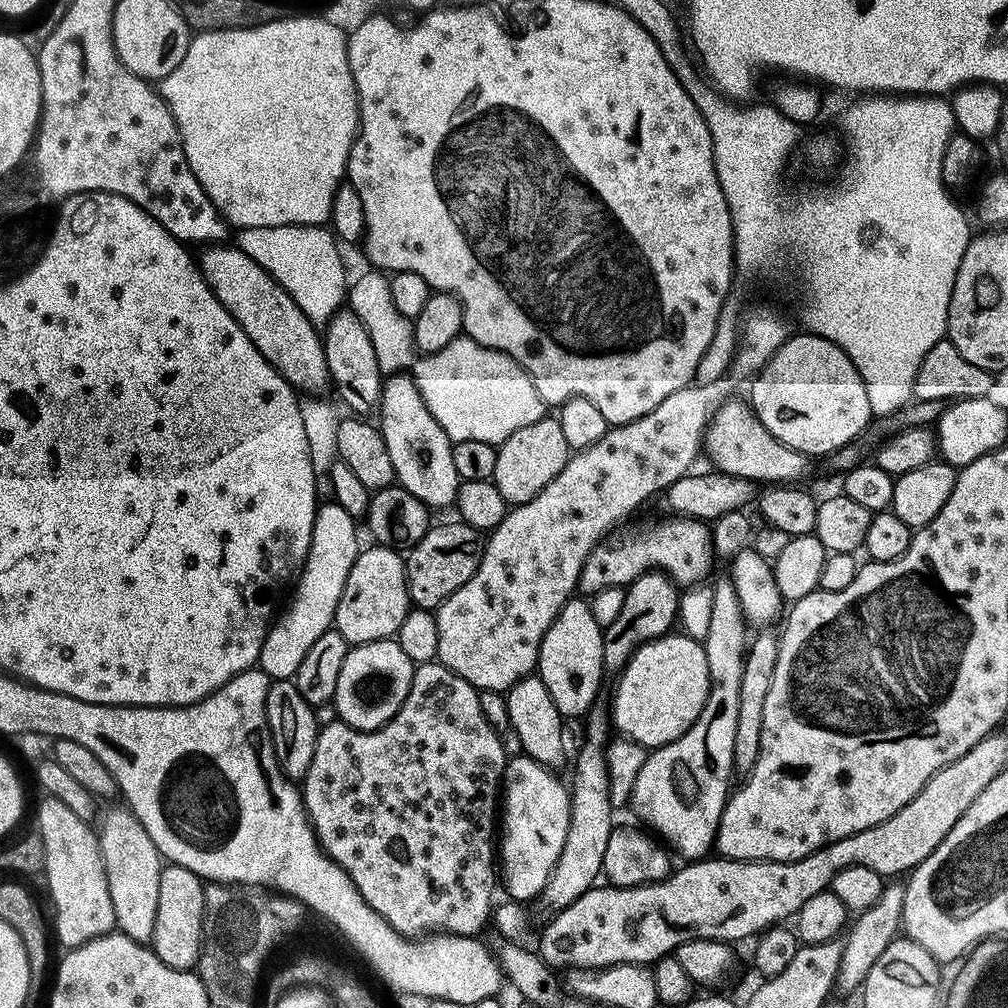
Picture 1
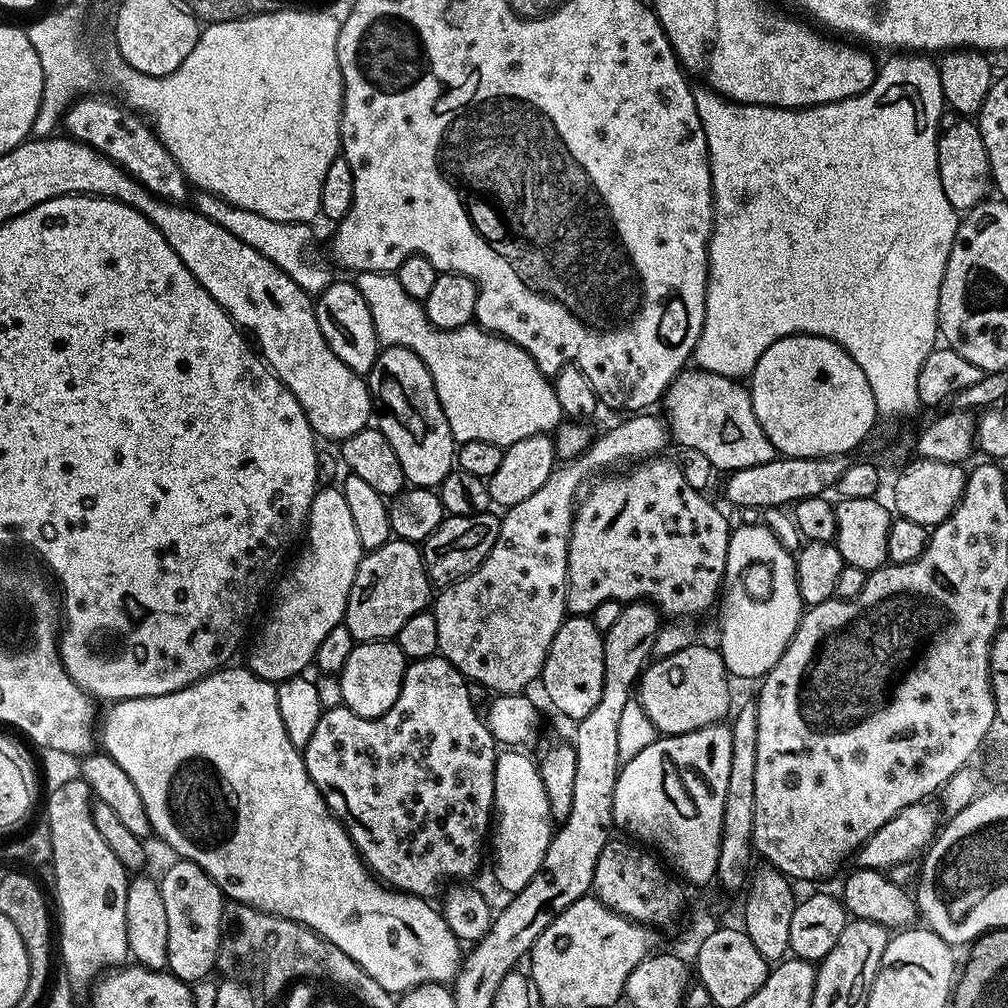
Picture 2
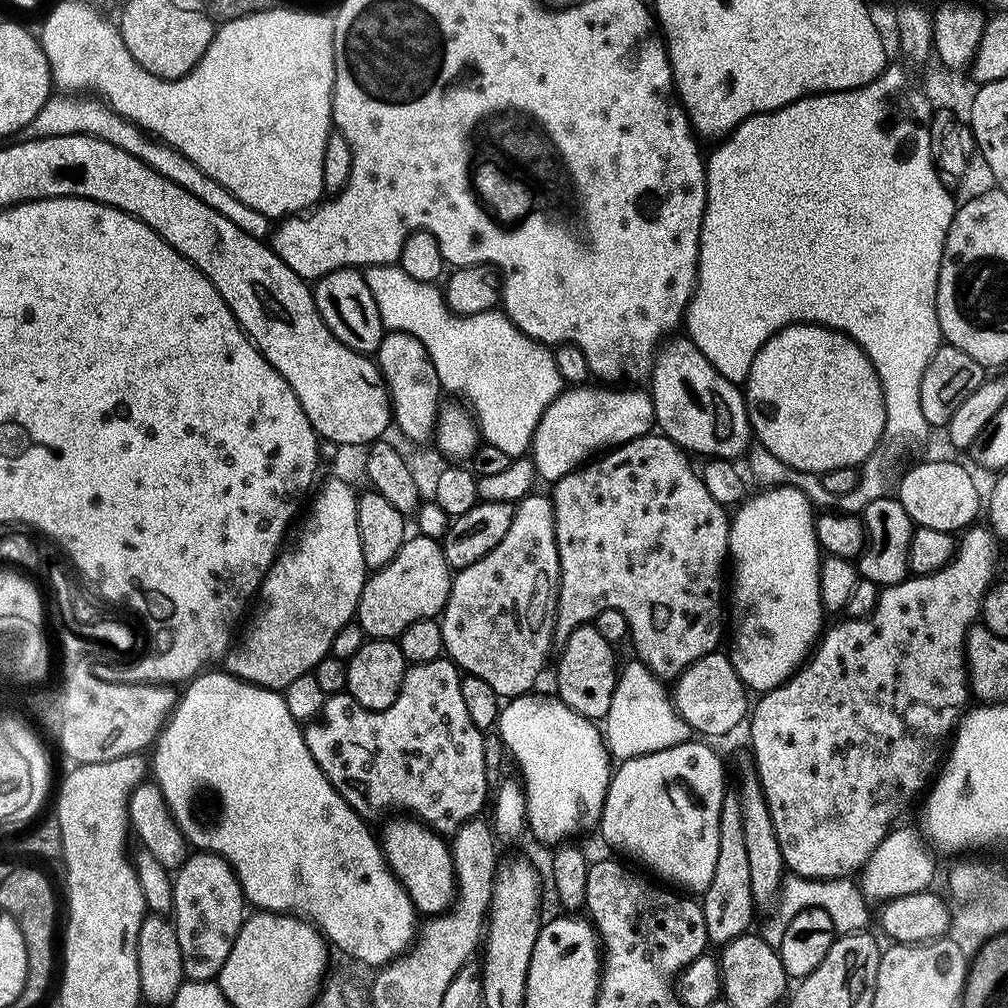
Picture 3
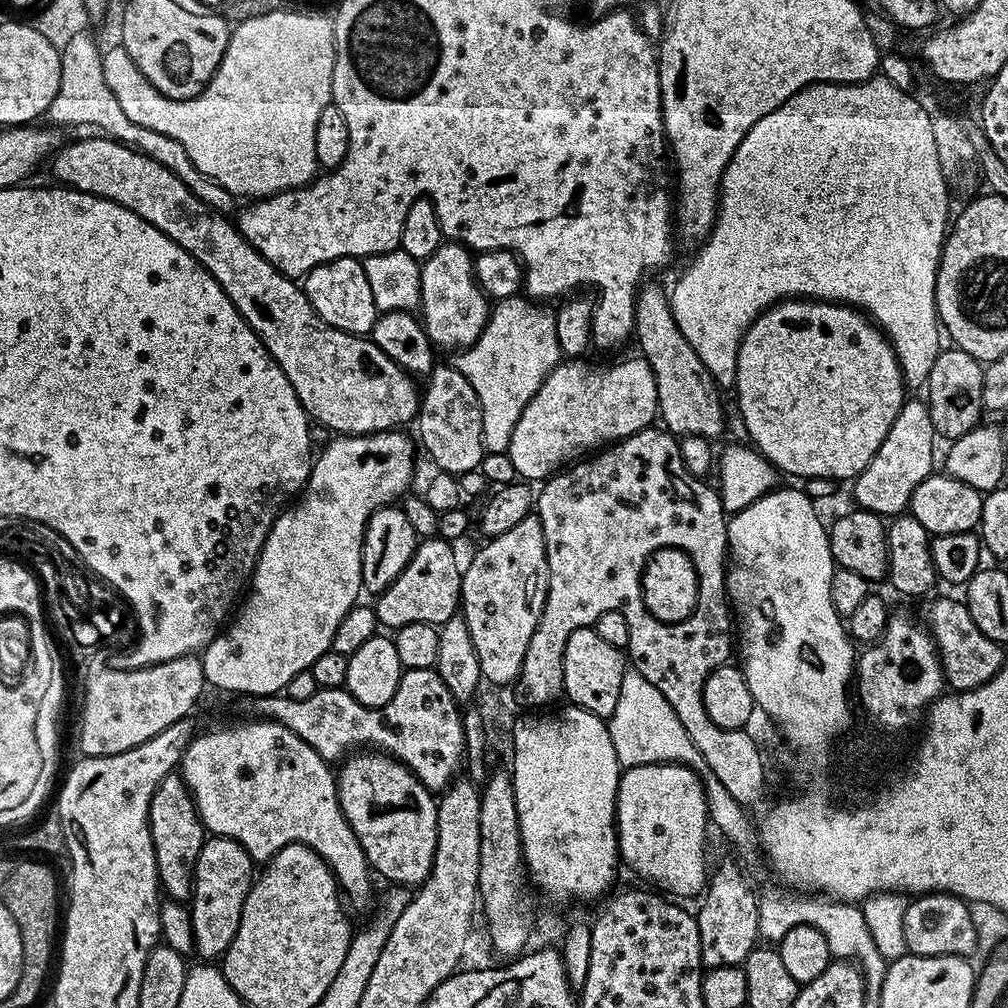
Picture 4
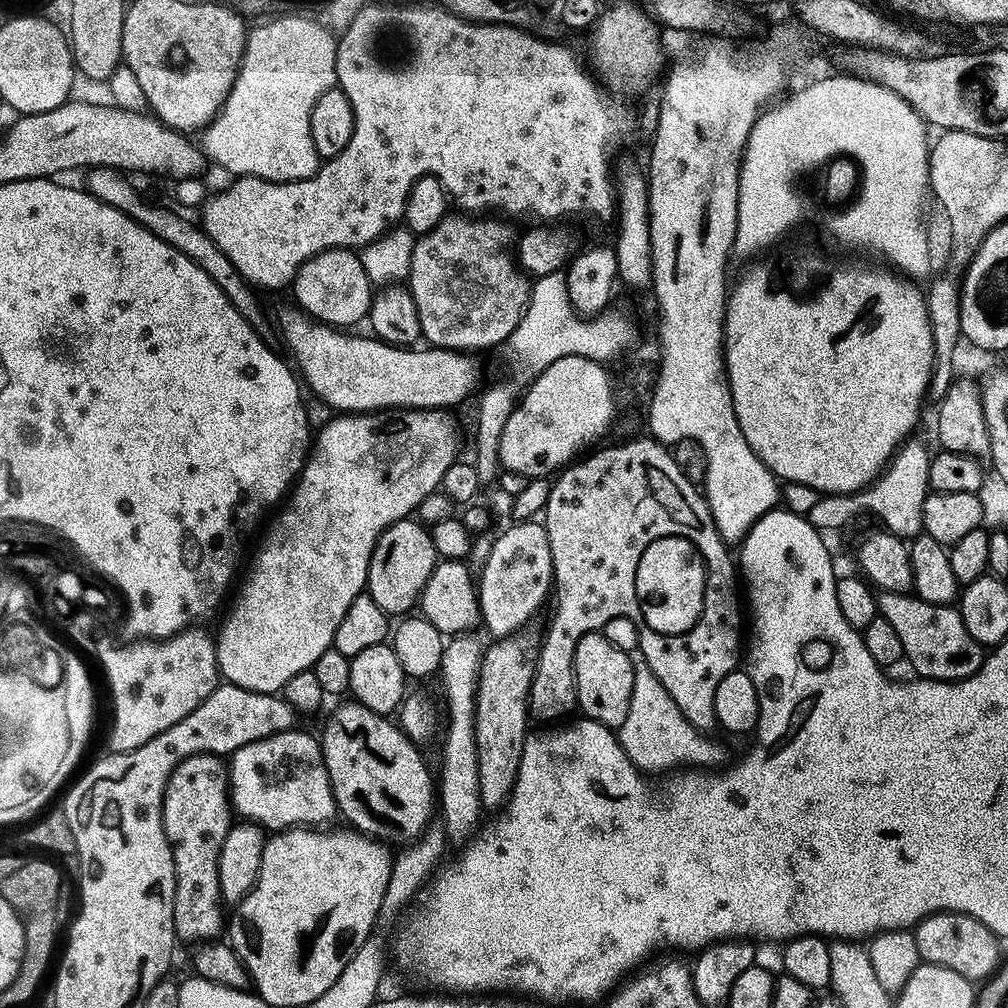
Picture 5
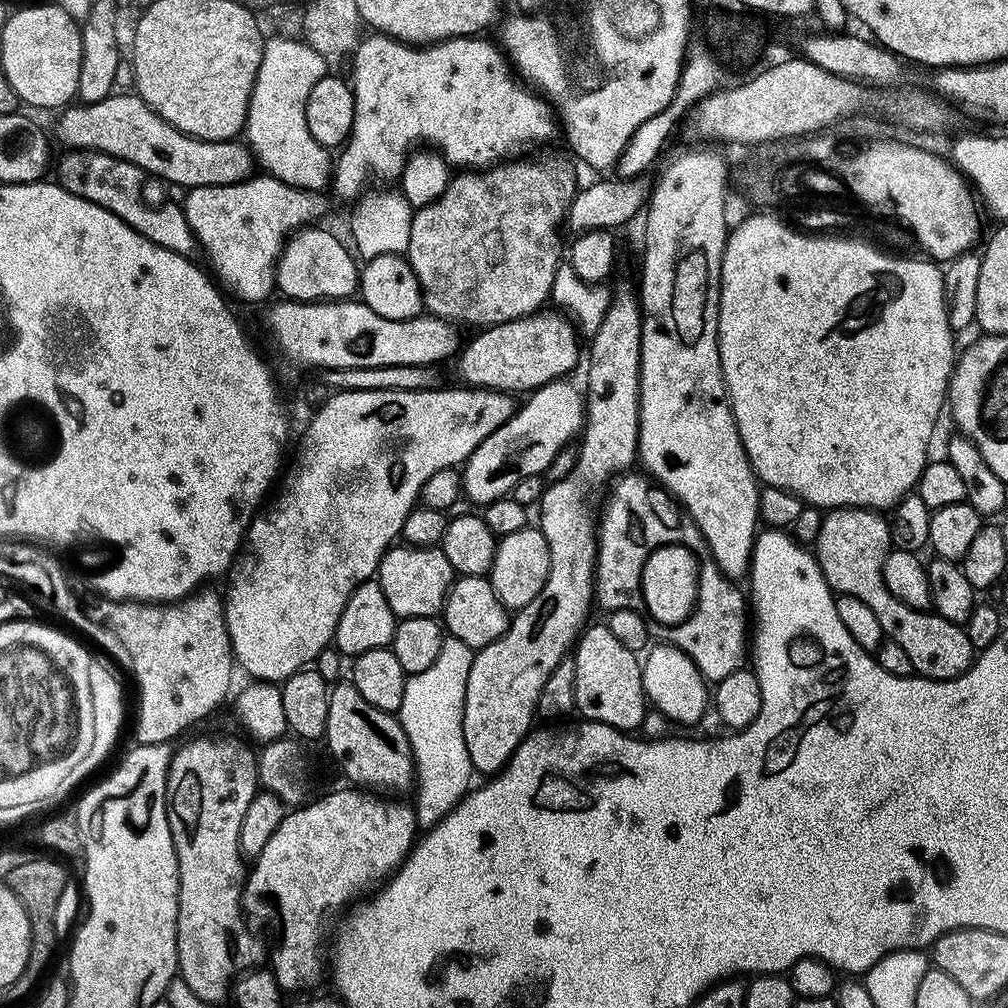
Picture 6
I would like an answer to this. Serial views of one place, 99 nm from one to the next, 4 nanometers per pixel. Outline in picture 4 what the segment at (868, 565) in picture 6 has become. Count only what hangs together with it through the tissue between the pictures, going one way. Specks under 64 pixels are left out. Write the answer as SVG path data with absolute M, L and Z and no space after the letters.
M956 600L934 601L928 608L926 627L931 632L933 640L936 641L936 647L940 654L940 665L944 667L944 679L949 689L965 692L971 688L982 686L990 678L994 678L994 674L998 674L1000 667L1006 663L1005 645L998 641L992 641L982 634L982 631L978 630L978 626L974 624L974 619L971 618L967 604L960 600L959 602Z

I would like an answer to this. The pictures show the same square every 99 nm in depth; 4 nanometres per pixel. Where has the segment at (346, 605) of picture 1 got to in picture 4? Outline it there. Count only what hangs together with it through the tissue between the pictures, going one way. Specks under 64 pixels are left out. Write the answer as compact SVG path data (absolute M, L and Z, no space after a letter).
M424 538L417 543L416 553L410 558L406 570L394 578L385 592L375 597L376 619L388 630L406 626L410 622L445 624L460 608L460 578L462 564L456 561L456 552L449 541L441 538Z

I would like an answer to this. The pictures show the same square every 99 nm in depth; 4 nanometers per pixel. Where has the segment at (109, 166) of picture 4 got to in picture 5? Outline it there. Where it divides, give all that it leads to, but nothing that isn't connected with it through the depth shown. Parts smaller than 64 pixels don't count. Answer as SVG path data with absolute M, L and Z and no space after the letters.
M299 307L284 308L280 312L280 336L284 339L284 344L288 347L287 355L290 357L291 363L294 365L295 371L302 377L303 383L321 400L324 404L336 408L340 414L355 414L357 412L383 412L390 408L438 408L441 410L451 409L451 404L460 404L472 391L477 391L476 383L480 380L480 364L475 360L475 355L469 354L467 351L456 351L454 349L435 348L433 346L424 346L420 348L395 348L392 344L383 344L380 338L368 336L347 336L347 331L341 330L330 324L322 324L319 320L312 319L307 312Z

